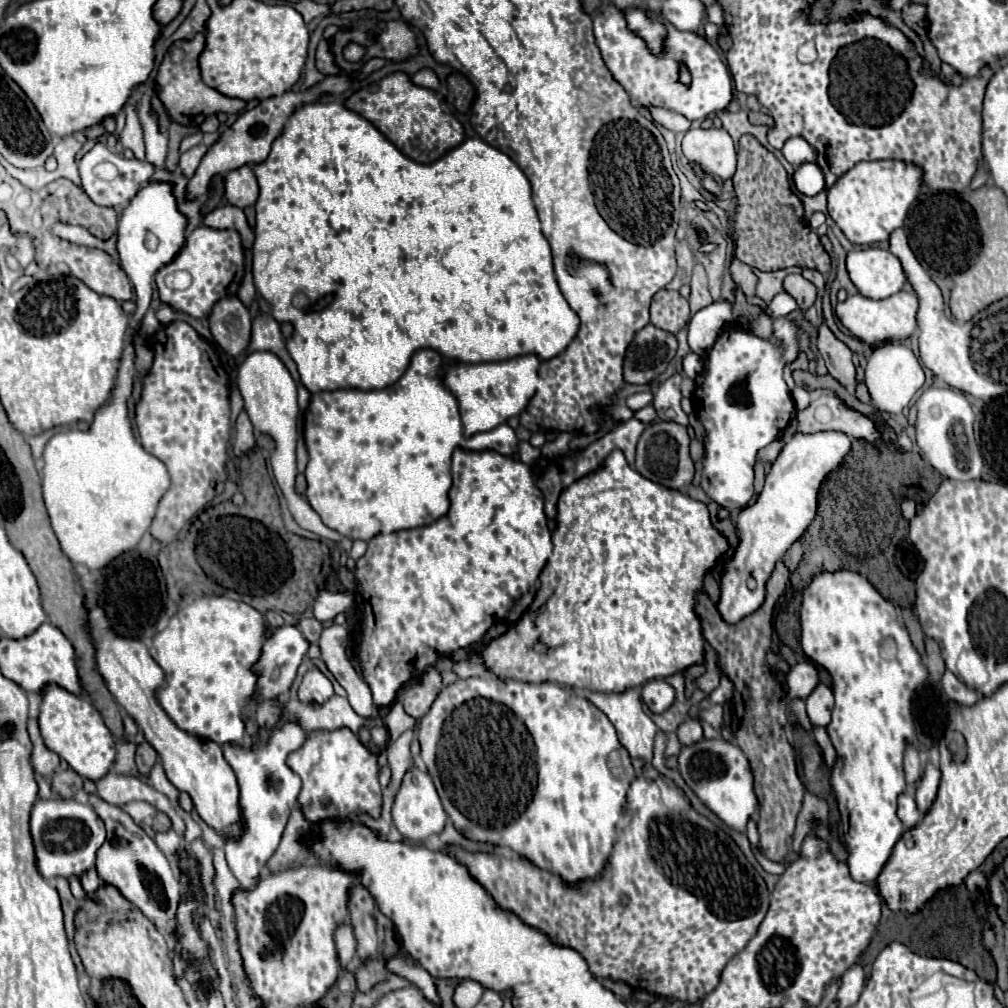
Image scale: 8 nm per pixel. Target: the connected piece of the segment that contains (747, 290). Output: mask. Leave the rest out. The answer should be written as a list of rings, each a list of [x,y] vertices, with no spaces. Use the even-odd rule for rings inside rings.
[[[732,260],[730,262],[730,274],[732,274],[732,280],[742,288],[742,292],[746,296],[754,296],[754,288],[756,288],[758,278],[754,276],[752,268],[748,268],[748,264],[744,264],[740,260]]]

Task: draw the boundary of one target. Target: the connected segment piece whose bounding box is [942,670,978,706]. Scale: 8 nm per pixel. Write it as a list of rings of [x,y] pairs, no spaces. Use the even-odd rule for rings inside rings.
[[[946,670],[944,676],[942,676],[942,690],[950,700],[954,700],[958,704],[964,704],[964,706],[972,706],[978,700],[976,690],[962,684],[950,670]]]

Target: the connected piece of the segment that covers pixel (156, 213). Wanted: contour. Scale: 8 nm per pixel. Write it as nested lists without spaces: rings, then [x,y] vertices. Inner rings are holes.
[[[164,182],[146,184],[122,210],[118,220],[118,256],[120,256],[122,270],[128,274],[136,290],[136,312],[130,318],[132,330],[138,328],[138,324],[142,322],[142,316],[150,308],[154,274],[162,266],[172,262],[176,252],[184,246],[184,230],[186,230],[186,218],[176,208],[172,186]],[[148,240],[156,240],[156,246],[148,248]]]

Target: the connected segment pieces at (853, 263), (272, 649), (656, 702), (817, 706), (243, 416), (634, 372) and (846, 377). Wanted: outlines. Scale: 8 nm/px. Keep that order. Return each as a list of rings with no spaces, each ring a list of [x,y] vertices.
[[[864,248],[850,250],[846,256],[846,270],[856,290],[872,300],[888,298],[906,282],[900,260],[888,250]]]
[[[286,624],[278,630],[274,630],[274,634],[264,642],[258,662],[252,666],[252,672],[256,674],[256,696],[252,702],[260,704],[264,700],[270,700],[270,698],[276,698],[276,696],[288,692],[294,682],[296,670],[298,670],[300,662],[304,660],[306,652],[308,652],[308,642],[296,626]]]
[[[662,678],[650,680],[642,686],[642,700],[654,714],[660,714],[672,706],[674,688],[668,682],[664,682]]]
[[[818,684],[812,690],[812,694],[806,698],[806,710],[808,710],[810,722],[814,726],[828,726],[832,704],[834,704],[832,690],[826,684]]]
[[[242,410],[236,420],[236,440],[234,440],[234,454],[240,456],[246,450],[254,446],[254,434],[252,434],[252,422],[248,414]]]
[[[654,324],[644,326],[636,332],[630,348],[626,350],[624,382],[648,384],[658,378],[674,358],[676,346],[676,338],[670,332],[664,332]]]
[[[820,324],[816,338],[818,352],[826,360],[830,376],[834,376],[842,386],[856,384],[856,368],[852,364],[852,352],[830,332],[826,324]]]

